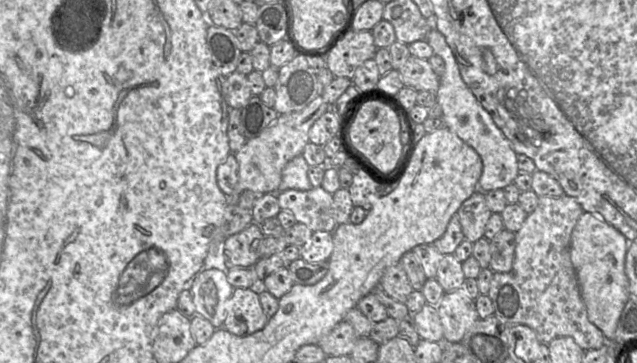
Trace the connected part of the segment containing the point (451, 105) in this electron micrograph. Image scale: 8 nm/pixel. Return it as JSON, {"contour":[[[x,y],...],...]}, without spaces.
{"contour":[[[431,29],[426,41],[432,47],[434,55],[441,57],[445,62],[445,70],[440,77],[440,85],[435,93],[437,104],[442,109],[442,127],[448,128],[471,146],[482,160],[483,168],[478,182],[478,190],[486,193],[495,189],[504,189],[513,184],[520,171],[518,169],[518,154],[514,151],[511,142],[496,126],[490,114],[463,81],[456,59],[445,37],[437,29]]]}

